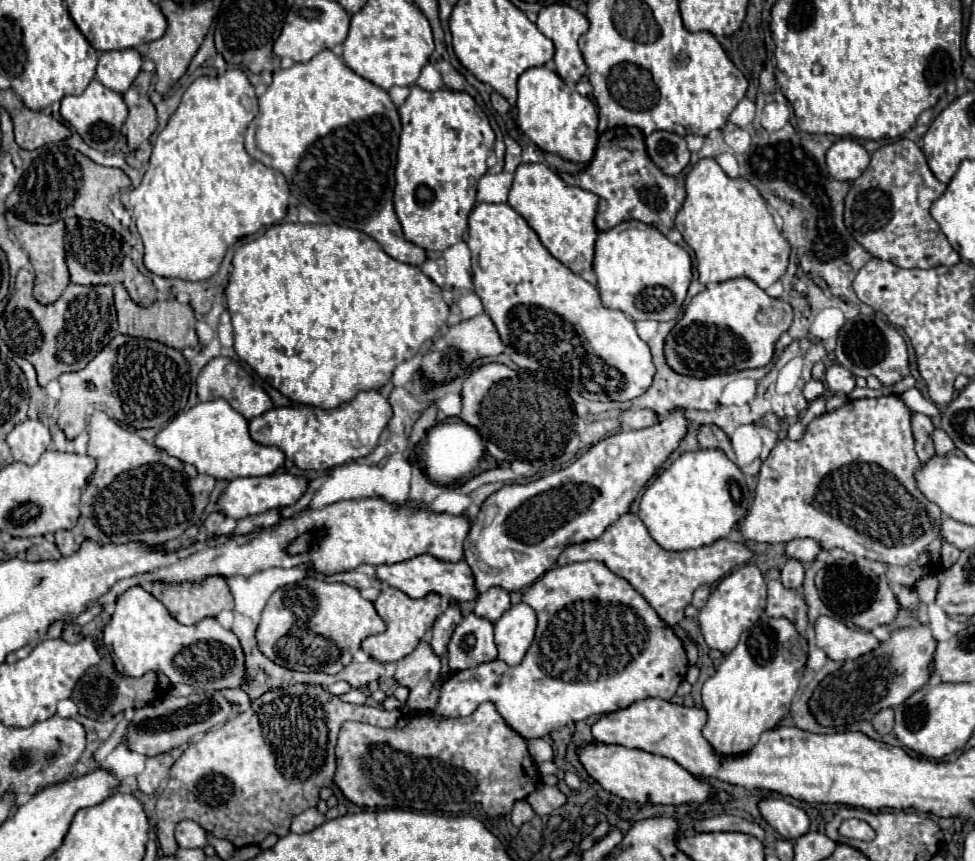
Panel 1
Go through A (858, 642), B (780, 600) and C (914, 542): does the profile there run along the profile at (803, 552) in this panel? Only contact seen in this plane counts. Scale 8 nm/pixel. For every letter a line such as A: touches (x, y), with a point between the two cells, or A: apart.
A: apart
B: apart
C: touches (807, 537)

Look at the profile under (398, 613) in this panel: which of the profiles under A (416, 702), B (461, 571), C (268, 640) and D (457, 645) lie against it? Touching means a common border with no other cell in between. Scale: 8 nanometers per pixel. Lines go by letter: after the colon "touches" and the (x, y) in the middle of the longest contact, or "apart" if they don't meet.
A: touches (411, 651)
B: touches (412, 596)
C: touches (379, 633)
D: apart

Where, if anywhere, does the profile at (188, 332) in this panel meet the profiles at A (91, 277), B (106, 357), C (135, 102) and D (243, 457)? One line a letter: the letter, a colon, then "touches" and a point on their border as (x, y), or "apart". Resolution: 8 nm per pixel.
A: touches (131, 297)
B: touches (151, 339)
C: apart
D: apart

